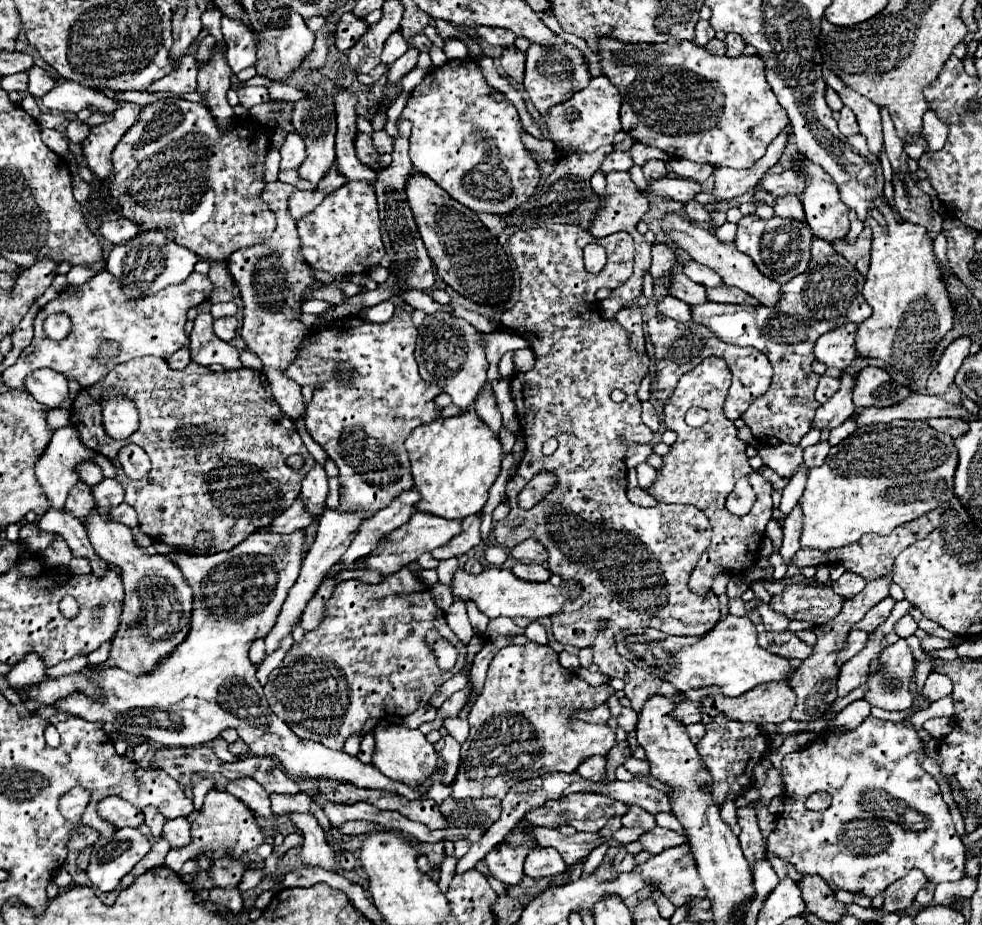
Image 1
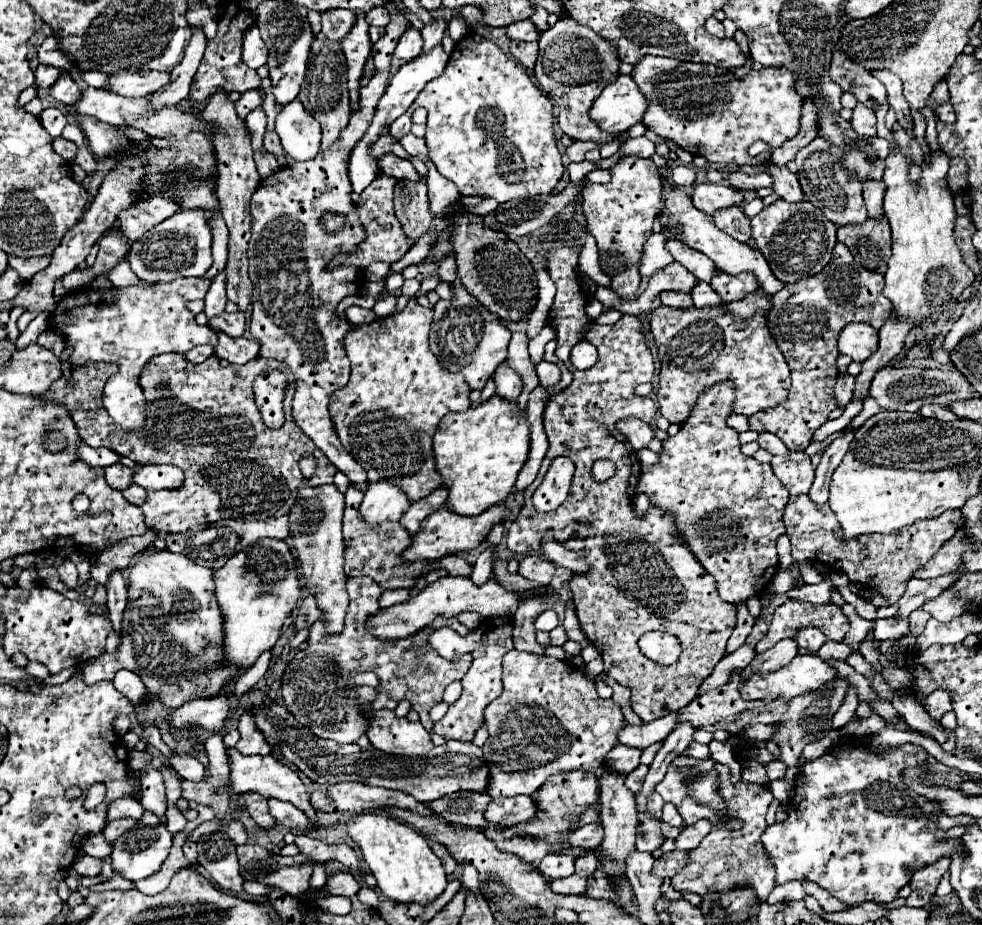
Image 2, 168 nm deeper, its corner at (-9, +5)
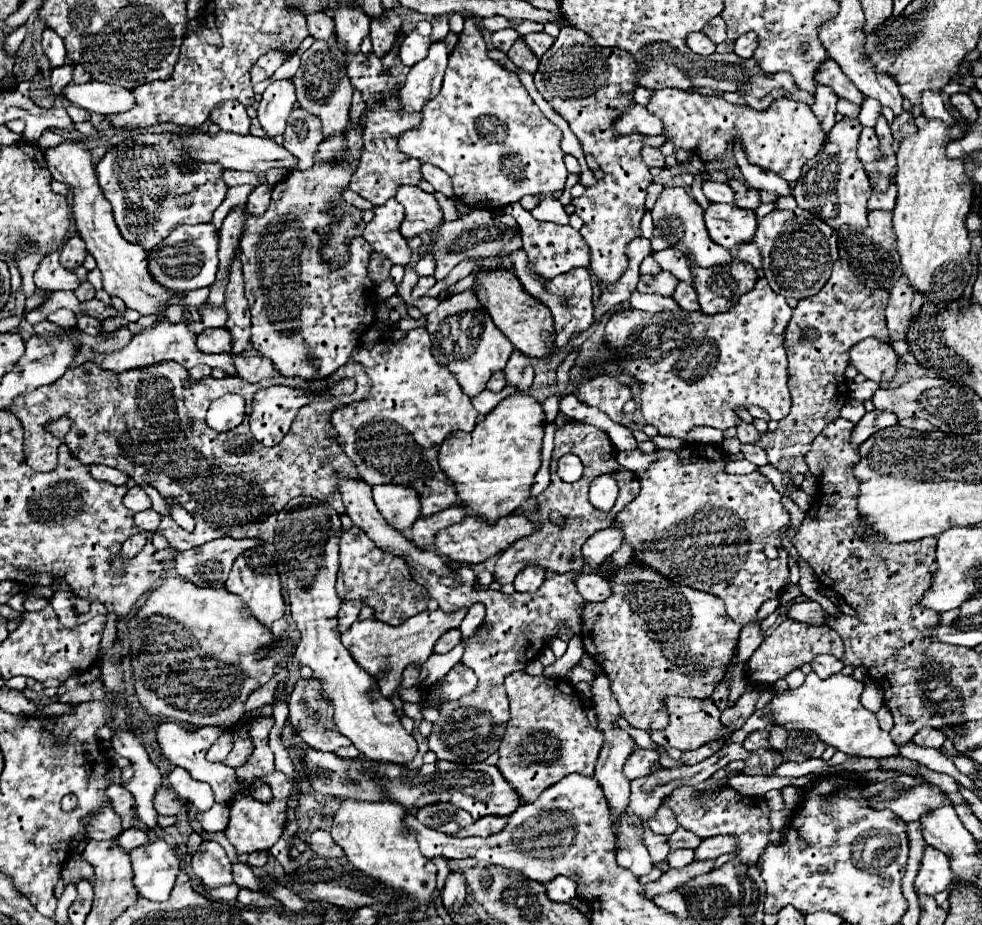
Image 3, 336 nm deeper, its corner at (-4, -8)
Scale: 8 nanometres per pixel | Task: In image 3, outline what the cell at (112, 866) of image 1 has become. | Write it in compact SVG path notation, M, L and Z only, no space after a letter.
M157 839L153 843L147 843L145 847L137 847L131 851L131 863L133 863L133 883L141 897L147 897L151 901L167 901L171 895L171 889L175 885L177 873L179 873L179 857L173 851L171 845L167 845L163 839Z

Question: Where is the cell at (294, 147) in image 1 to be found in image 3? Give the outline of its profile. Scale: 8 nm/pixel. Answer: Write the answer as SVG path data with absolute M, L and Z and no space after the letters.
M295 105L287 119L287 129L283 133L283 147L293 157L299 159L297 169L309 169L315 163L313 161L315 151L321 141L323 141L321 119Z

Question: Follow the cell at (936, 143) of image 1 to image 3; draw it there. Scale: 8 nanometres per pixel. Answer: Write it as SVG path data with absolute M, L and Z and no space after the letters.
M925 91L923 99L921 99L921 105L923 105L925 117L941 119L941 121L953 125L953 119L951 119L951 115L945 109L945 103L943 103L943 97L941 97L939 91Z

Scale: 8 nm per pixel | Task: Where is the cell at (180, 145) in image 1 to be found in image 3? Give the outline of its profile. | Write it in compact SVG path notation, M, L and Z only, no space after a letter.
M73 235L71 239L67 239L63 243L63 251L61 251L61 265L67 271L73 271L75 267L79 267L83 263L87 255L87 247L83 243L83 239L79 235Z

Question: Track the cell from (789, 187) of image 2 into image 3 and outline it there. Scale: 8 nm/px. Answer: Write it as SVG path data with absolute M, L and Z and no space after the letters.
M735 143L733 147L733 153L735 153L735 161L737 161L737 167L741 169L743 177L745 177L745 183L753 189L759 189L759 191L775 191L779 195L791 195L791 189L789 189L789 183L785 179L781 179L779 175L773 175L753 163L749 163L743 147L739 143Z

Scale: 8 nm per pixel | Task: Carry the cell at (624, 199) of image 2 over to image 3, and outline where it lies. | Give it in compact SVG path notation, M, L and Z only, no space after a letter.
M563 27L559 37L555 39L553 47L549 49L549 55L541 57L539 69L535 73L537 91L565 121L569 121L571 131L577 135L577 139L583 145L583 151L595 155L599 167L605 173L605 177L599 180L597 185L587 188L581 197L574 198L571 203L575 205L575 213L585 221L581 235L591 247L589 271L593 273L593 277L597 277L599 281L603 281L607 285L615 283L623 275L623 271L627 269L625 247L629 245L629 241L633 241L635 237L641 235L639 223L641 223L641 217L645 215L645 191L653 181L649 167L641 159L643 135L639 135L639 133L619 135L613 131L613 123L625 113L627 107L635 105L633 93L639 85L637 83L637 71L639 71L639 65L629 55L629 51L623 51L617 47L601 47L587 33L583 33L575 27Z

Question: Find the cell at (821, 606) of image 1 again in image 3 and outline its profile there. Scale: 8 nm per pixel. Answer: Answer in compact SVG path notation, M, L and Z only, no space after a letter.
M785 619L779 627L775 627L771 631L771 635L751 655L749 665L747 665L747 677L753 683L775 685L779 679L783 679L791 671L811 663L817 655L833 655L833 657L841 659L843 657L841 637L829 627L813 627L813 625L797 623L793 619Z

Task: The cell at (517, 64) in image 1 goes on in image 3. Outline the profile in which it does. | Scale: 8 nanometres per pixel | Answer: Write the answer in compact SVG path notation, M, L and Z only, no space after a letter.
M519 37L515 41L515 45L511 47L511 51L507 53L507 57L517 65L517 69L523 69L527 73L535 73L537 71L537 65L539 65L539 59L533 55L533 51L527 47L525 39Z

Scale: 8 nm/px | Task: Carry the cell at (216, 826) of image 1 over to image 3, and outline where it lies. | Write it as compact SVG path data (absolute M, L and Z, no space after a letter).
M159 785L153 803L161 815L177 815L185 807L185 803L181 803L181 799L177 795L169 793L167 785Z

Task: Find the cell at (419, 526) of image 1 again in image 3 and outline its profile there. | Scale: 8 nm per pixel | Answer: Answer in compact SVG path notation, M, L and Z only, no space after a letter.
M507 515L507 517L497 519L495 523L489 523L479 517L465 517L461 523L455 523L453 527L447 527L445 531L441 531L435 539L435 547L437 547L437 553L445 555L449 561L475 565L475 563L481 563L481 561L505 551L515 541L529 537L533 531L535 531L535 525L525 515Z

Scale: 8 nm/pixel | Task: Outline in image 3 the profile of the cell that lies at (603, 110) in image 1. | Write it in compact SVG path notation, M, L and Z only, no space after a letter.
M633 105L629 107L629 111L625 111L625 115L621 119L617 119L617 123L613 125L615 131L619 131L621 135L631 135L631 133L643 133L643 135L661 135L663 131L663 123L659 117L651 115L645 107L641 105Z

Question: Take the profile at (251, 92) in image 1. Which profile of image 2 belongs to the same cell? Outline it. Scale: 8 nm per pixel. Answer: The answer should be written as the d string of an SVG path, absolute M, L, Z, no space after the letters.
M254 88L254 90L248 90L242 94L242 98L236 102L236 112L242 118L246 118L246 114L252 112L254 108L258 108L260 104L262 104L262 94L260 94L260 90Z

